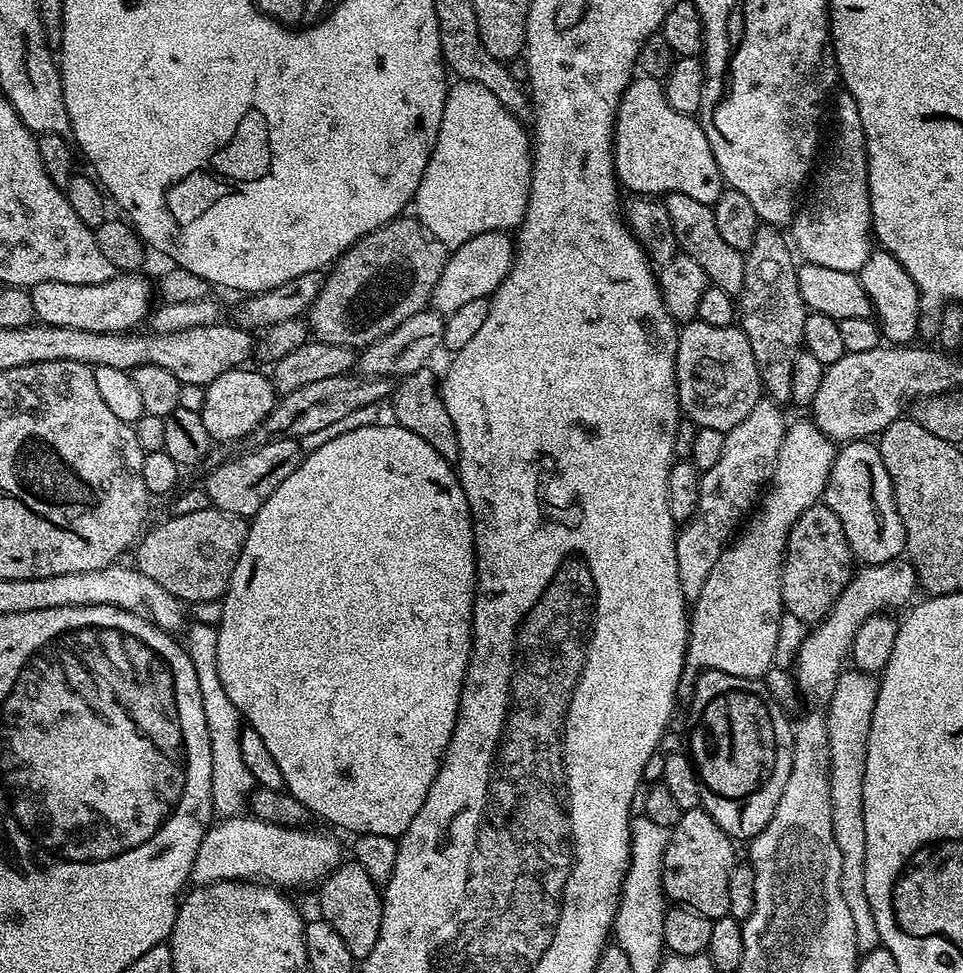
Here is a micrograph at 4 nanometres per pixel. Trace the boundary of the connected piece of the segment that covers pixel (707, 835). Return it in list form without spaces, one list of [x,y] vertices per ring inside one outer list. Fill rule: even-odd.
[[[703,807],[680,813],[680,821],[670,829],[662,862],[664,895],[673,905],[683,906],[713,921],[728,915],[730,910],[730,874],[738,862],[737,845],[710,818]]]

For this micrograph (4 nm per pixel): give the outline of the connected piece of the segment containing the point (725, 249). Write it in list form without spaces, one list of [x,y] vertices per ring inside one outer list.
[[[677,192],[667,193],[662,203],[666,214],[670,214],[679,251],[698,262],[700,269],[708,276],[709,285],[726,290],[726,294],[734,298],[739,297],[744,289],[745,253],[734,250],[734,246],[722,242],[722,234],[718,234],[718,226],[714,223],[712,205],[694,202],[694,198]]]

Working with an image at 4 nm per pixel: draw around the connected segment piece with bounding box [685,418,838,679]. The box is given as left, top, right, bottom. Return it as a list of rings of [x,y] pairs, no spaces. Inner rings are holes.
[[[804,418],[785,429],[782,446],[779,447],[778,462],[772,472],[772,479],[760,498],[760,503],[749,515],[739,534],[724,549],[715,562],[702,586],[696,601],[693,601],[689,617],[688,650],[685,663],[692,669],[716,669],[720,673],[735,677],[761,679],[775,663],[774,649],[777,646],[778,622],[783,612],[781,598],[781,570],[784,552],[788,546],[792,525],[806,509],[817,503],[824,493],[830,478],[838,448],[829,436],[823,435],[811,419]]]

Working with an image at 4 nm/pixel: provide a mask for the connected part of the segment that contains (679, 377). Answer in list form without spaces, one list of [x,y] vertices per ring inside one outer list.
[[[687,321],[678,332],[676,389],[681,413],[699,428],[727,433],[742,422],[762,396],[754,352],[742,328]]]

